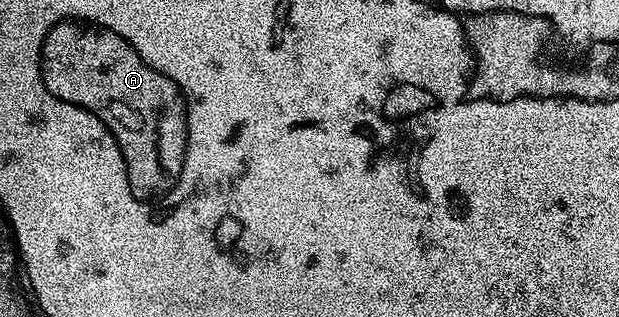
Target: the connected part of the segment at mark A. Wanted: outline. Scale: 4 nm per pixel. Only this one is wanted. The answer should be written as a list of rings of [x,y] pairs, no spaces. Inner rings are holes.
[[[81,20],[56,22],[43,40],[41,60],[42,63],[47,64],[48,69],[50,66],[53,70],[77,70],[85,62],[85,74],[74,76],[73,87],[70,88],[68,97],[82,110],[92,112],[113,133],[114,140],[117,141],[123,152],[131,192],[137,201],[137,214],[157,214],[157,210],[165,210],[165,206],[169,206],[169,198],[173,198],[173,190],[177,190],[177,186],[181,186],[181,178],[185,178],[185,166],[189,166],[189,146],[193,146],[193,118],[189,118],[189,94],[185,94],[185,86],[181,86],[181,82],[177,82],[177,78],[173,78],[173,74],[165,74],[165,70],[161,70],[161,62],[149,62],[149,58],[145,58],[145,54],[141,54],[141,46],[133,46],[133,43],[123,40],[123,36],[111,32],[105,26],[86,24]]]

